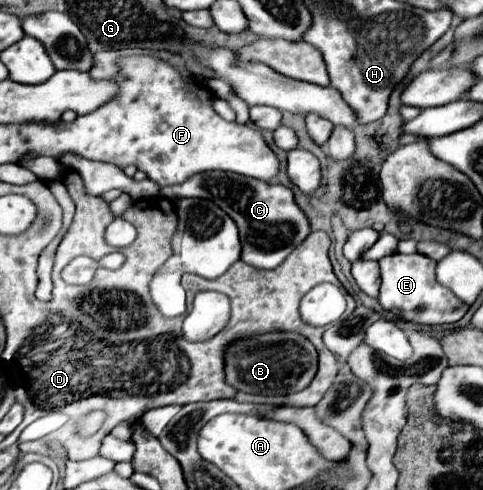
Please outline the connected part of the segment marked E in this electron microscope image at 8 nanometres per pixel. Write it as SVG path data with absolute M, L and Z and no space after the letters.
M393 253L383 259L379 259L381 265L381 293L379 293L379 303L383 305L385 311L395 313L397 317L405 321L413 321L419 325L451 325L457 323L465 313L467 305L459 301L449 289L443 289L435 281L435 261L423 255L403 255L403 253Z

